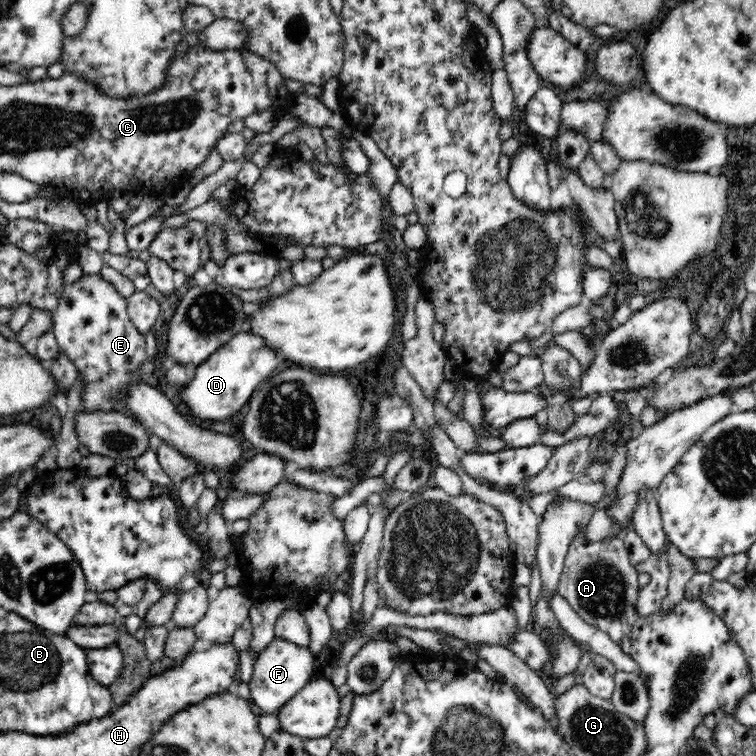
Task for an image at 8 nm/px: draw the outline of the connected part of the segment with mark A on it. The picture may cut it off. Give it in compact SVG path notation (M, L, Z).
M580 528L570 545L557 592L566 598L581 620L604 630L610 639L620 643L622 636L630 634L639 619L636 613L639 573L633 569L628 550L620 537L587 544L582 538L584 529Z

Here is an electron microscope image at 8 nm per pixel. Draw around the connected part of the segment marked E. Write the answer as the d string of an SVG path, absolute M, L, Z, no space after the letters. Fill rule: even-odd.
M98 275L81 277L66 285L53 315L53 328L60 350L70 357L78 371L85 376L82 401L86 411L119 411L115 400L121 390L132 381L128 372L148 359L146 342L130 322L126 312L126 299L111 284Z

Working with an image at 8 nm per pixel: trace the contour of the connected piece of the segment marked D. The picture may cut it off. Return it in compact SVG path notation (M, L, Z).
M249 331L235 334L227 344L195 366L193 375L181 390L181 403L187 412L204 422L226 422L234 418L254 394L254 389L280 366L282 359L264 341Z

